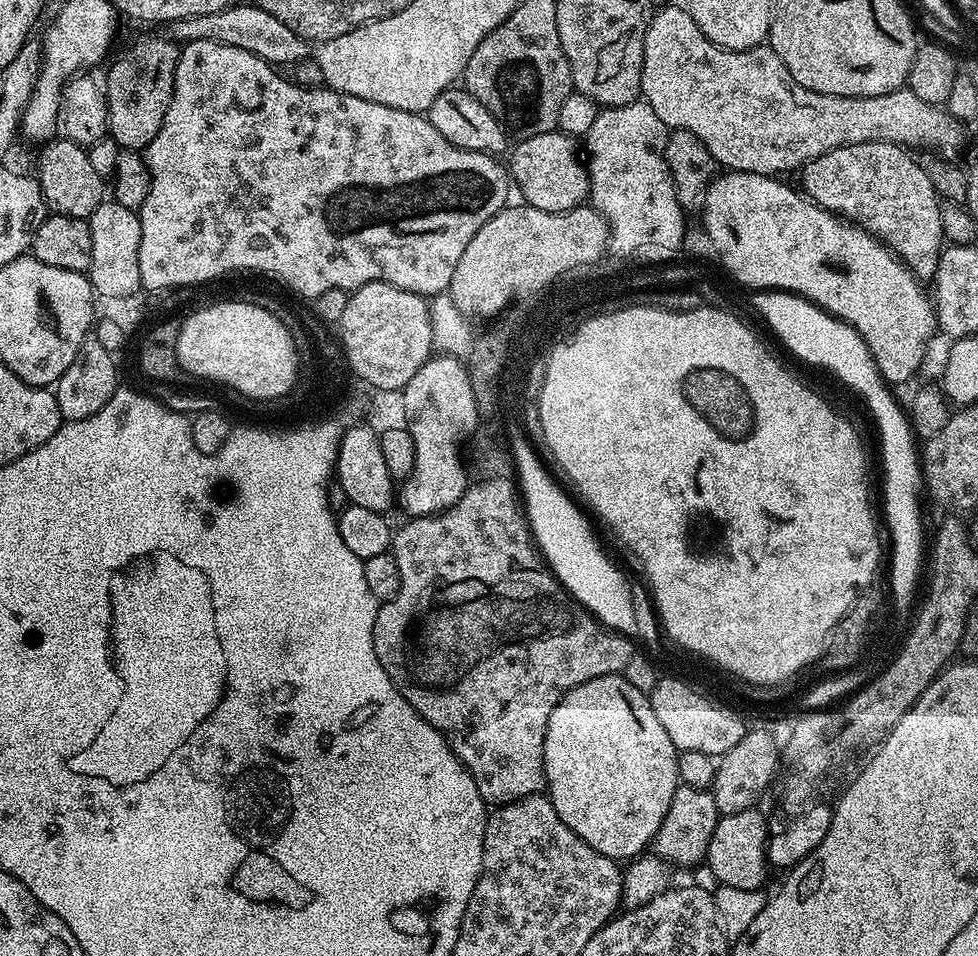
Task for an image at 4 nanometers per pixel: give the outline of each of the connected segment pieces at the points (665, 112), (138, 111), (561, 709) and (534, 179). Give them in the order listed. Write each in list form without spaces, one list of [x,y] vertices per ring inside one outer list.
[[[683,6],[664,8],[649,20],[640,90],[643,99],[669,130],[690,130],[690,134],[697,136],[706,150],[710,150],[717,165],[730,172],[779,177],[784,174],[780,172],[803,169],[805,164],[830,150],[858,142],[890,142],[909,150],[931,150],[945,158],[955,157],[960,148],[961,125],[957,120],[943,107],[922,102],[922,98],[907,87],[870,98],[831,96],[806,90],[806,86],[792,80],[790,70],[786,70],[782,58],[774,54],[771,46],[747,48],[741,52],[719,48],[698,30],[698,22],[694,22]]]
[[[136,36],[129,48],[115,53],[116,61],[108,68],[106,91],[108,94],[108,136],[115,140],[124,150],[144,150],[158,134],[166,118],[166,110],[174,94],[174,74],[176,64],[180,61],[180,48],[171,38],[159,40],[156,36]]]
[[[623,674],[590,678],[590,682],[570,689],[548,719],[544,743],[546,795],[554,810],[558,810],[558,818],[582,842],[614,861],[628,862],[653,843],[666,818],[676,787],[681,783],[677,755],[678,749],[670,742],[670,734],[662,730],[646,693],[630,686]]]
[[[555,131],[525,136],[511,149],[510,180],[520,187],[523,203],[547,212],[569,212],[589,199],[588,170],[582,152],[576,149],[577,137]]]

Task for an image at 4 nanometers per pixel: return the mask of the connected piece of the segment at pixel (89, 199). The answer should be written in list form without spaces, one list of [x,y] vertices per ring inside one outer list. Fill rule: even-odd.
[[[53,138],[43,145],[40,152],[40,165],[34,171],[35,179],[40,182],[40,189],[44,195],[44,202],[49,213],[57,216],[69,216],[79,220],[87,220],[98,210],[98,206],[106,199],[106,180],[94,171],[94,166],[90,166],[90,158],[87,151],[80,145],[63,138]]]

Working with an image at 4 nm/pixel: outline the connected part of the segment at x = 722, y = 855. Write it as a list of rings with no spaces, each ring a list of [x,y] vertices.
[[[759,807],[741,810],[739,814],[720,816],[710,838],[706,865],[712,871],[717,885],[732,886],[735,889],[754,891],[763,889],[764,879],[770,873],[768,863],[768,820]]]

